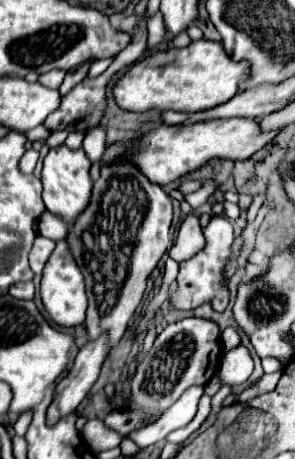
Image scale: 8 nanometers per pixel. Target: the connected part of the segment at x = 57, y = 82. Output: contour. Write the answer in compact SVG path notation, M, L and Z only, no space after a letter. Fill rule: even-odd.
M48 71L44 75L40 75L38 83L46 85L46 87L52 87L52 89L58 89L64 81L64 71Z

